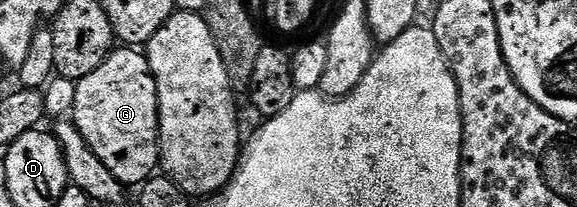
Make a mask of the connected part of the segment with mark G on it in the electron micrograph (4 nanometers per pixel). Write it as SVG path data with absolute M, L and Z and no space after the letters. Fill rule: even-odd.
M133 47L118 48L95 71L78 81L71 120L91 147L91 151L99 155L103 167L107 167L107 171L111 171L111 175L115 175L115 179L119 179L122 185L140 187L158 172L157 84L149 70L149 58L144 52Z

